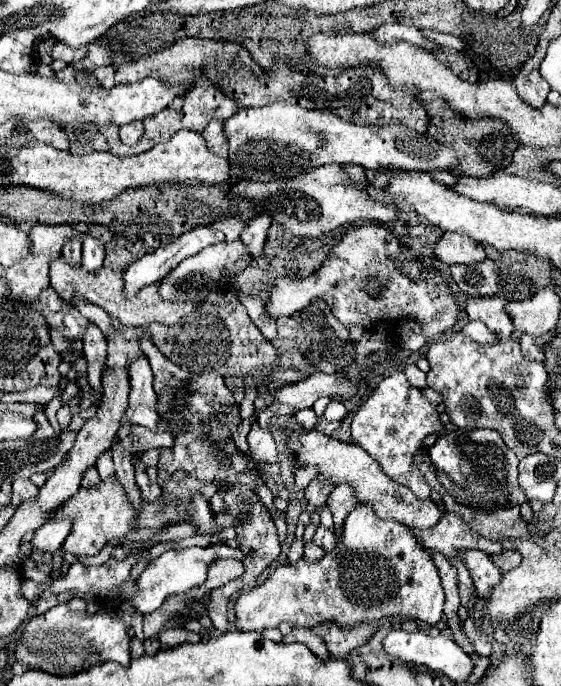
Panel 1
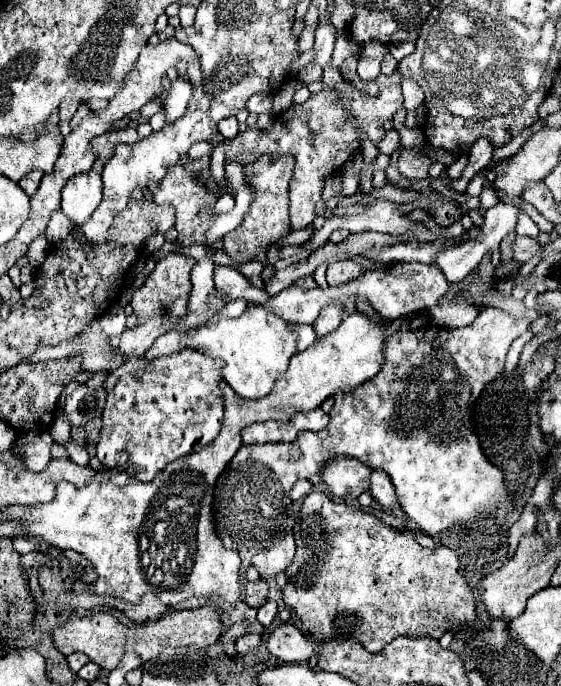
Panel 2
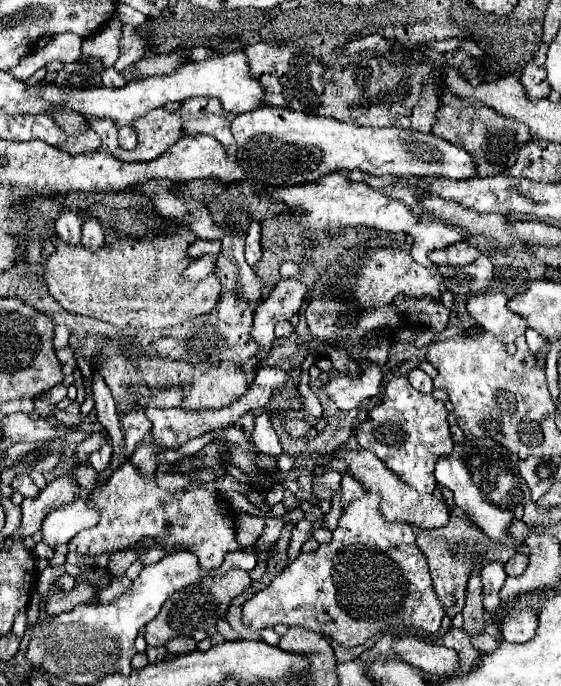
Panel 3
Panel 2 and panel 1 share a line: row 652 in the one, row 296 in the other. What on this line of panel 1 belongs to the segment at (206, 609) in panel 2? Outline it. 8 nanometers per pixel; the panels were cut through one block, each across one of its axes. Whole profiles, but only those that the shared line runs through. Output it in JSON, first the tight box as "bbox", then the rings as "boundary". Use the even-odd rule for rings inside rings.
{"bbox":[50,258,198,326],"boundary":[[[56,258],[50,262],[50,286],[68,302],[72,302],[72,296],[80,294],[88,302],[94,302],[102,306],[112,318],[118,318],[124,326],[148,326],[152,322],[162,322],[162,324],[174,324],[182,316],[190,314],[196,310],[198,304],[194,302],[164,302],[156,290],[156,284],[150,284],[140,290],[138,296],[126,298],[122,292],[122,274],[124,268],[100,268],[96,274],[90,274],[88,270],[82,270],[80,266],[70,266],[62,258]]]}

